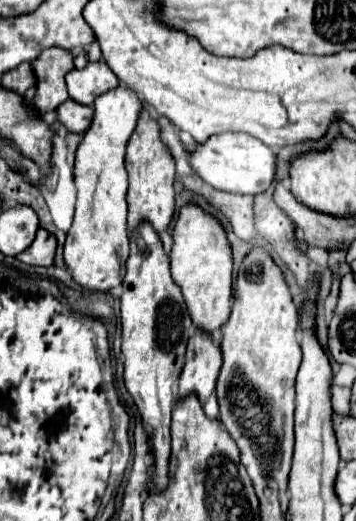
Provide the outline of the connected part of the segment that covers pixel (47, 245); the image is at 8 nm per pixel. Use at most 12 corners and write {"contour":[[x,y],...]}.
{"contour":[[38,229],[30,249],[18,259],[26,265],[52,265],[58,241]]}

